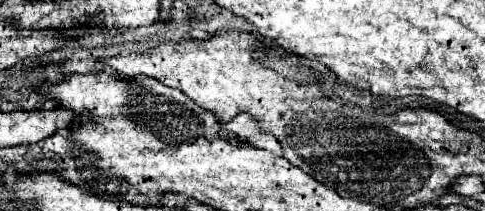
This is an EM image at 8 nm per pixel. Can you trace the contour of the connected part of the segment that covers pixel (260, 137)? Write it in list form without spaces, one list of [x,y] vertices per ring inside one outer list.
[[[239,115],[237,121],[233,123],[221,123],[223,129],[239,135],[243,141],[249,141],[253,147],[261,147],[261,149],[267,149],[267,151],[273,151],[277,155],[283,155],[281,151],[281,145],[273,139],[273,135],[267,135],[259,129],[259,125],[255,121],[249,119],[249,115]]]

